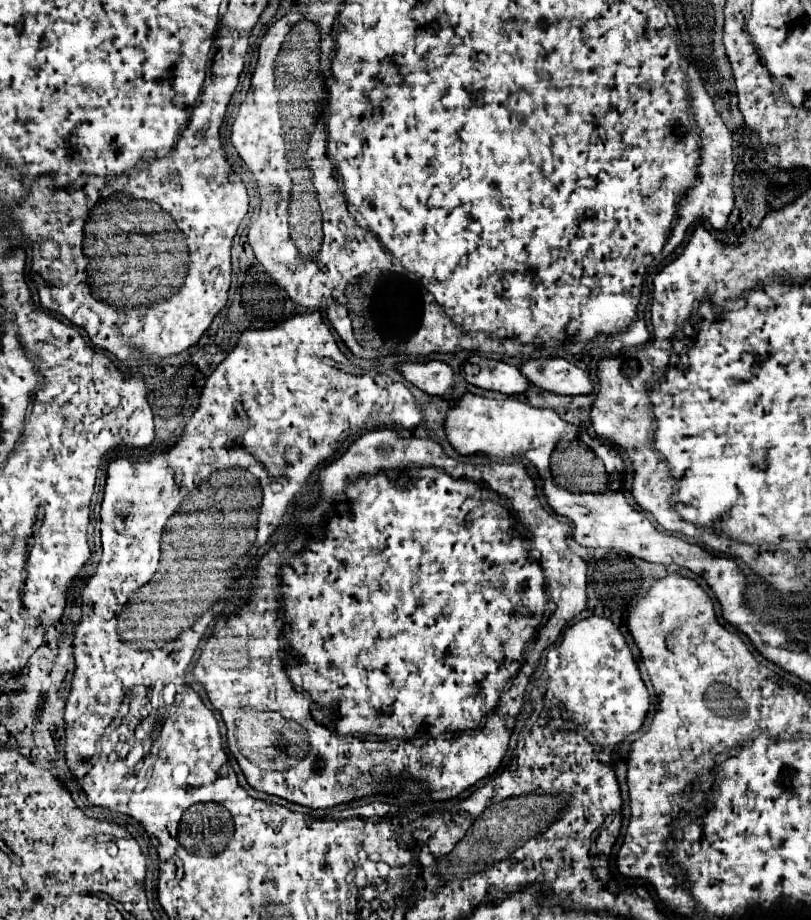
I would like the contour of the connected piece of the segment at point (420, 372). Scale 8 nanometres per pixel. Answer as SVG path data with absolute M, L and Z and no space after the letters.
M426 361L426 363L404 363L398 371L414 383L418 389L426 391L428 395L436 395L442 399L450 397L450 391L456 385L454 371L450 365L442 361Z

